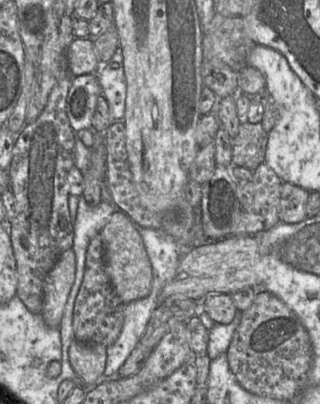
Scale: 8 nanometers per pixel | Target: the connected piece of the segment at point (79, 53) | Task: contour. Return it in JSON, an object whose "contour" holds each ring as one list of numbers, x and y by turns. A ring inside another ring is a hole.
{"contour":[[75,38,65,51,70,74,73,77,84,74,96,74,102,65,98,60,93,39]]}

